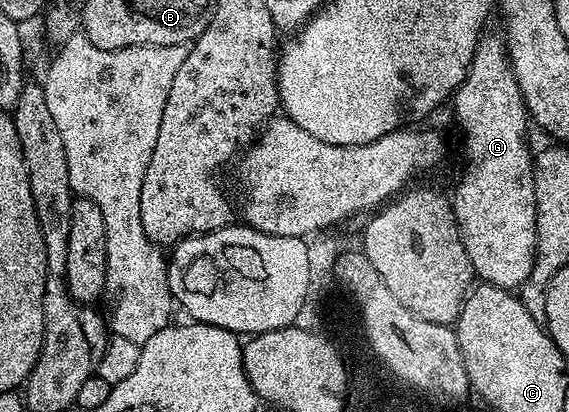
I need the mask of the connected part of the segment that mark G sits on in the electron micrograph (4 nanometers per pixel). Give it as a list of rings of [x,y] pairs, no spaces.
[[[486,33],[478,40],[476,53],[470,62],[470,68],[466,71],[464,81],[452,96],[453,103],[454,119],[458,122],[459,129],[462,130],[462,143],[466,146],[466,168],[463,169],[462,176],[458,179],[458,188],[455,189],[454,195],[452,194],[452,206],[460,229],[460,237],[464,241],[464,249],[468,253],[468,261],[472,265],[475,276],[481,282],[503,287],[506,291],[514,291],[521,288],[522,284],[528,281],[538,252],[538,218],[536,217],[536,189],[534,188],[536,159],[535,156],[530,156],[530,151],[526,148],[526,123],[528,124],[526,106],[524,105],[524,97],[520,93],[520,85],[510,68],[510,56],[506,54],[506,45],[501,34],[490,35],[490,33]]]

